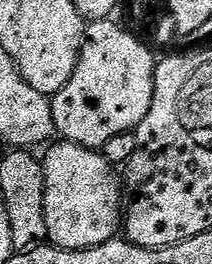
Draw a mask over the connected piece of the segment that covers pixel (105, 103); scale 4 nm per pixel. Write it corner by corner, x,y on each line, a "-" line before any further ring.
107,18
91,20
86,24
76,70
66,85
52,97
54,131
63,141
100,150
108,138
133,132
152,106
156,56
128,29
114,22

